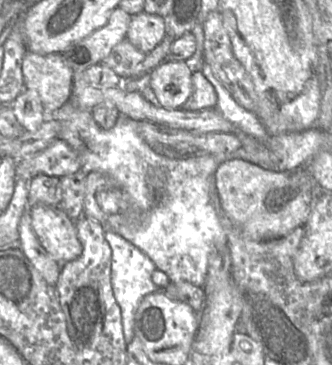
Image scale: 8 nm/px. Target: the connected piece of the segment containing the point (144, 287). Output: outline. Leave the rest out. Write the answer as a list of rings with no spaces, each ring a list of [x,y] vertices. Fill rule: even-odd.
[[[106,230],[105,239],[112,251],[111,284],[115,299],[120,306],[124,338],[128,345],[135,336],[135,314],[143,298],[148,294],[164,291],[165,289],[157,288],[152,281],[152,273],[157,268],[143,251],[122,236],[110,230]]]

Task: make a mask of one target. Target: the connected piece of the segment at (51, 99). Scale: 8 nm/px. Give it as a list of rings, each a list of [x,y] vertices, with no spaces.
[[[26,50],[21,69],[25,88],[38,93],[46,112],[69,101],[73,71],[60,54],[40,55]]]

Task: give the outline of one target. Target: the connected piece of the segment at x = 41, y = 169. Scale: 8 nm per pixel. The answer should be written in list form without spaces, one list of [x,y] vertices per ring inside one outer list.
[[[57,139],[44,150],[17,160],[16,179],[30,181],[38,175],[63,177],[81,170],[76,152],[68,143]]]

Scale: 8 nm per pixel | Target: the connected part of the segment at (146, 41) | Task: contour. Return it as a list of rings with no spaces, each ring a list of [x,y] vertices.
[[[142,11],[132,16],[126,39],[137,49],[148,54],[165,35],[164,18]]]

